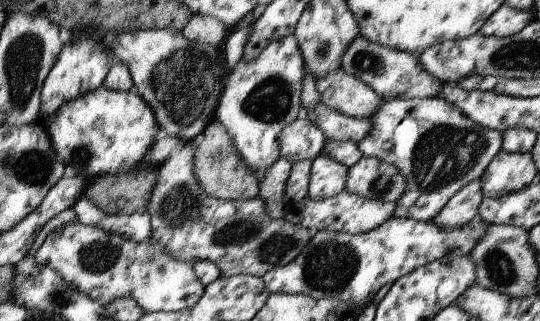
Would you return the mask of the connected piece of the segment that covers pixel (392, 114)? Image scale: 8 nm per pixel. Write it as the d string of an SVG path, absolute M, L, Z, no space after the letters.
M440 97L383 99L379 110L370 119L373 130L359 141L359 150L366 158L373 157L397 167L405 179L405 190L395 203L393 216L397 218L430 222L456 193L481 177L503 146L503 133L500 130L473 123L462 111Z

